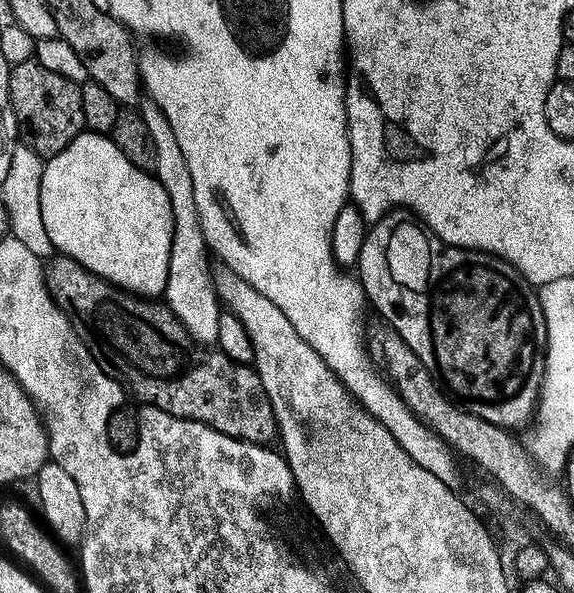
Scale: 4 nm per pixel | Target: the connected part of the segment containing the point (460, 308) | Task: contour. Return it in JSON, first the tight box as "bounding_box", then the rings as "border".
{"bounding_box":[357,212,547,428],"border":[[[388,212],[374,223],[375,226],[365,233],[357,265],[357,277],[363,287],[368,303],[371,302],[379,309],[379,314],[391,325],[390,329],[398,334],[399,339],[406,344],[423,361],[428,368],[440,366],[451,374],[460,374],[471,385],[471,394],[479,401],[477,413],[486,422],[504,428],[523,426],[535,414],[535,405],[539,402],[539,389],[544,389],[544,355],[547,344],[547,321],[543,315],[543,304],[540,295],[536,293],[530,282],[519,273],[515,267],[504,262],[502,258],[482,252],[452,248],[446,242],[436,238],[430,230],[424,228],[418,221],[412,220],[403,212]]]}

